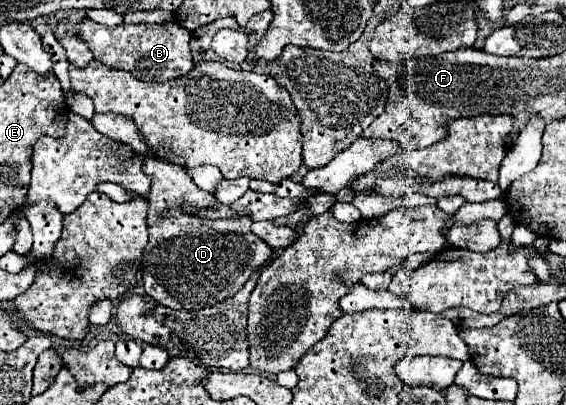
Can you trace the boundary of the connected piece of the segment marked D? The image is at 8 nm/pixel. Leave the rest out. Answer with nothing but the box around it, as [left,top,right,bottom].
[142,156,274,310]

